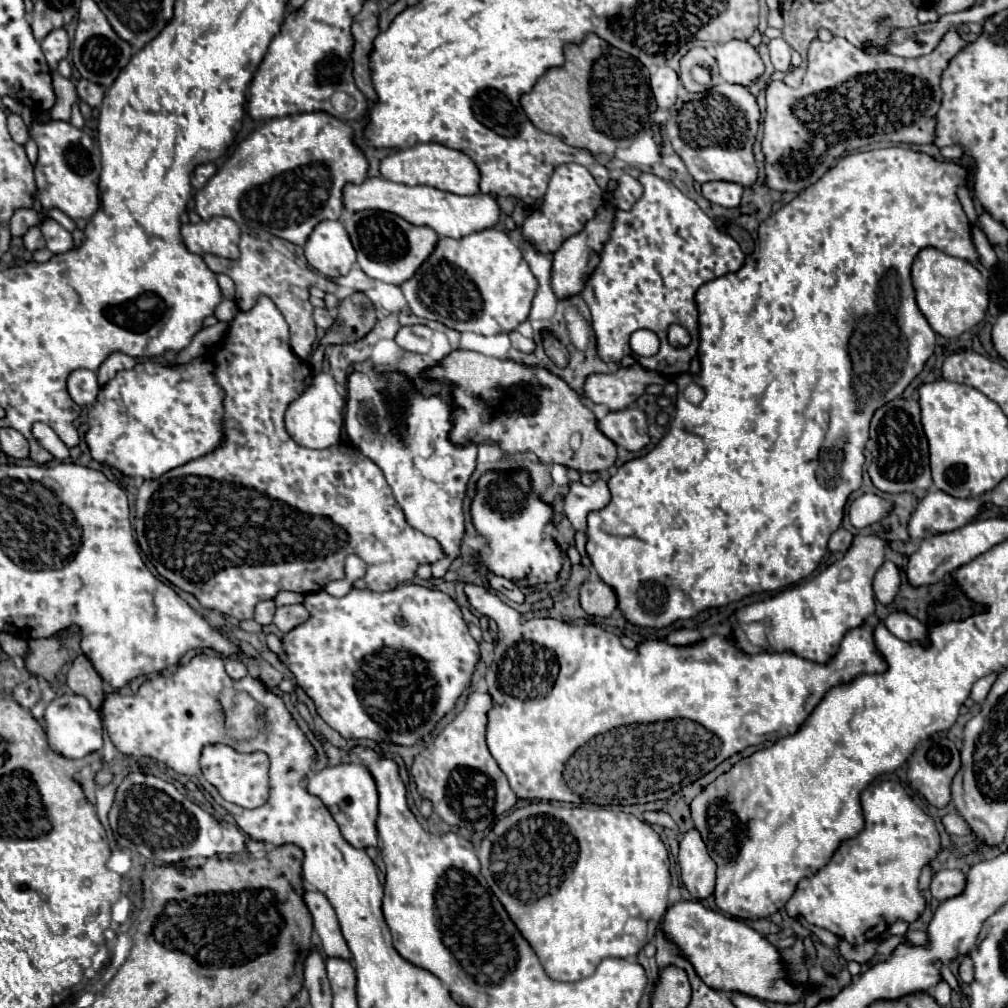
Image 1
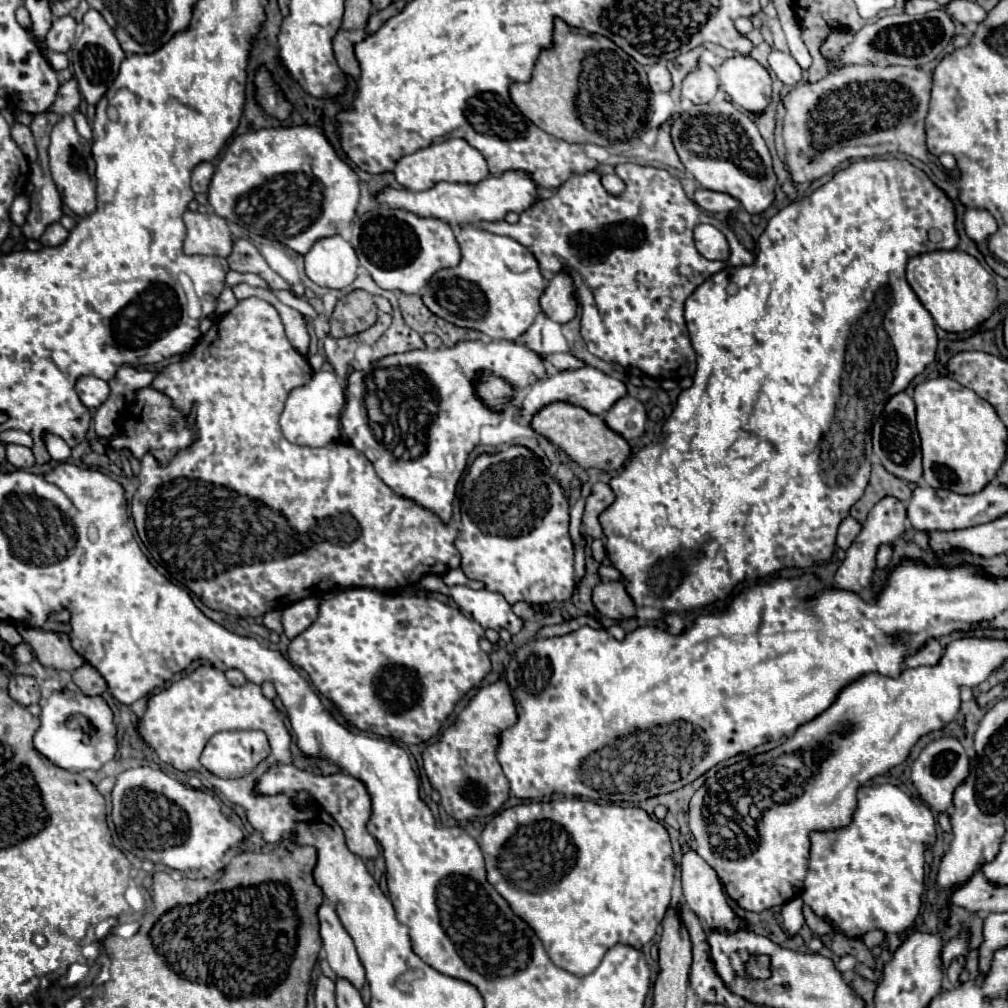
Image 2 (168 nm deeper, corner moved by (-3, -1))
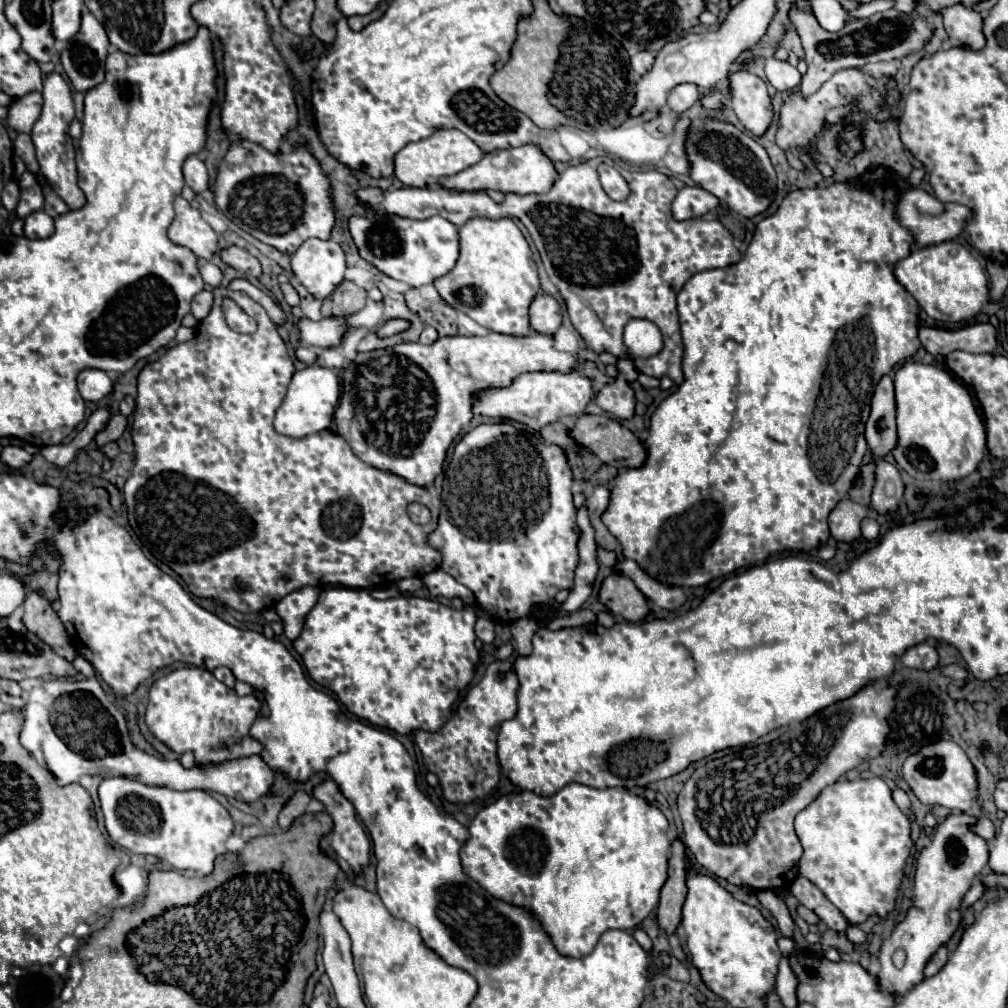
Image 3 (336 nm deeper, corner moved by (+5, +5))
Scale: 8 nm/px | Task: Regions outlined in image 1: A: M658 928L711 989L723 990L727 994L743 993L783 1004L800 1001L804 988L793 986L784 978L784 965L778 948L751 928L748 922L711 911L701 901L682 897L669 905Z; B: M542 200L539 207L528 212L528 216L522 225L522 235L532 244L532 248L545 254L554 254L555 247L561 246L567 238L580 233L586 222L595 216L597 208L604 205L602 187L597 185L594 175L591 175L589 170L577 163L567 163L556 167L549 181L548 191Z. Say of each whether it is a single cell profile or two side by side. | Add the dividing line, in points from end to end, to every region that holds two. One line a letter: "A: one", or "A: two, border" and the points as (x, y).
A: one
B: one

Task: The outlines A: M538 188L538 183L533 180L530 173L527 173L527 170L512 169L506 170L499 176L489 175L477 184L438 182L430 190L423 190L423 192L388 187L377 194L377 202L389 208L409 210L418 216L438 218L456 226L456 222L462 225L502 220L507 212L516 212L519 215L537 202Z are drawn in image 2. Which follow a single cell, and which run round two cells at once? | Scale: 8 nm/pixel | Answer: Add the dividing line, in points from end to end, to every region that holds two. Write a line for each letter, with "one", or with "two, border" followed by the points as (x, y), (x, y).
A: one

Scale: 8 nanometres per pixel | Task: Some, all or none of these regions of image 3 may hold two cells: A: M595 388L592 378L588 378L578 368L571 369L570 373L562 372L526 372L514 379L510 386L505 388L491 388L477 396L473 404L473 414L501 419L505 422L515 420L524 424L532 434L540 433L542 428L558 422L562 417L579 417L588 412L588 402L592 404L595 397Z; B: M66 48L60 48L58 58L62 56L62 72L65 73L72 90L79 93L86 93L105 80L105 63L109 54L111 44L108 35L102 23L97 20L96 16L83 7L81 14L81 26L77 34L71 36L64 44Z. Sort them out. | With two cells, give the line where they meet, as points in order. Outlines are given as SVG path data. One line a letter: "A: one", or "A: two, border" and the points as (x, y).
A: one
B: one

